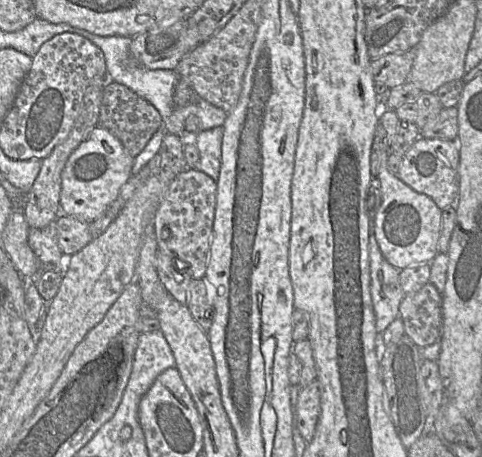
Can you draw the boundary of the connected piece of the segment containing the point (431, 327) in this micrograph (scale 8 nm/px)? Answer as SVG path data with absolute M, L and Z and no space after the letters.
M427 283L415 293L405 294L399 306L399 316L405 335L415 344L425 347L438 343L442 335L443 294Z

